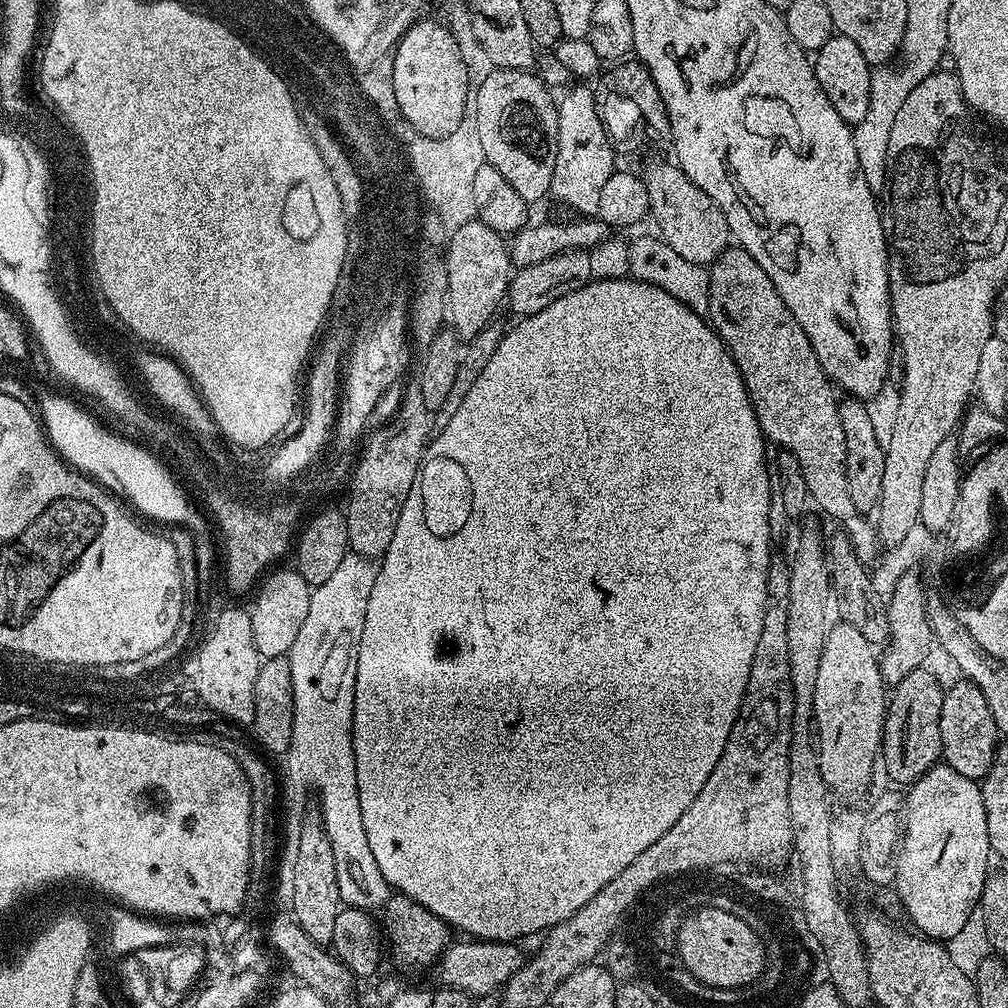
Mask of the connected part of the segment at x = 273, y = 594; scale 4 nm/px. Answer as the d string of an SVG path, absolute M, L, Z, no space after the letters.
M275 572L263 577L262 583L254 592L256 601L250 604L254 646L264 660L287 657L288 651L294 646L294 638L298 638L298 630L310 610L312 597L313 585L308 584L300 572Z

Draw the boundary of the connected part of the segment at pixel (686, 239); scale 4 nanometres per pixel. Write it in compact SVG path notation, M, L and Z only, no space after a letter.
M666 162L655 168L646 181L648 189L648 207L650 220L656 223L655 231L661 240L669 244L677 254L682 254L687 261L711 266L730 244L728 223L718 210L718 206L686 174L675 162Z

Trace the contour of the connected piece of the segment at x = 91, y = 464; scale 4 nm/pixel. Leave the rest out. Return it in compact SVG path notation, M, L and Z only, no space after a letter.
M39 392L37 409L49 443L56 449L57 455L71 467L88 476L96 474L95 482L98 484L108 480L107 491L112 487L112 480L116 480L116 484L120 484L120 488L128 492L126 502L154 520L174 522L198 530L200 520L185 503L181 492L176 491L168 476L161 472L156 461L137 451L137 448L113 440L112 436L101 432L87 416L76 411L70 404L64 403L64 400L45 398Z

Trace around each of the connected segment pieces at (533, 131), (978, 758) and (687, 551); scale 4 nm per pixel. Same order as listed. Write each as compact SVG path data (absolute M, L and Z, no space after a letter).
M493 67L493 72L485 75L484 90L474 92L474 125L477 136L483 141L488 164L518 190L518 195L529 202L540 200L551 193L551 179L554 177L555 152L558 150L558 120L557 101L552 96L544 81L535 71L523 68Z
M965 678L958 680L953 688L949 687L945 691L942 702L942 760L958 770L958 774L980 782L996 758L998 731L982 690Z
M625 278L625 279L623 279L623 280L592 280L592 281L591 281L591 282L589 282L589 283L586 283L586 284L584 284L584 285L583 285L583 286L581 286L581 288L579 288L579 289L578 289L578 290L574 290L574 291L573 291L573 292L571 292L571 293L570 293L570 294L566 294L566 295L565 295L565 296L563 296L563 297L562 297L562 298L558 298L558 299L557 299L557 300L555 300L555 301L554 301L554 302L550 302L550 306L546 306L546 310L538 310L538 314L534 314L534 315L533 315L533 316L525 316L525 317L523 317L523 319L521 319L521 320L520 320L520 321L519 321L519 322L516 322L516 325L514 325L514 326L513 326L513 328L512 328L512 329L510 329L510 330L509 330L509 332L508 332L508 329L507 329L507 331L505 331L505 332L504 332L504 333L503 333L503 335L501 335L501 337L500 337L500 345L499 345L499 346L498 346L498 350L494 350L494 354L490 354L490 362L486 362L486 366L485 366L485 367L484 367L484 368L483 368L483 369L482 369L482 374L478 374L478 382L474 382L474 386L470 386L470 391L469 391L469 392L467 392L467 393L466 393L466 398L465 398L465 400L464 400L464 401L462 401L462 406L458 406L458 411L457 411L457 412L456 412L456 413L455 413L455 414L454 414L454 418L450 418L450 422L446 422L446 423L445 423L445 424L443 424L443 426L442 426L442 427L441 427L441 428L440 428L440 429L439 429L439 431L437 431L437 432L436 432L436 433L435 433L435 435L433 435L433 436L432 436L432 437L431 437L431 440L430 440L430 443L429 443L429 445L428 445L428 447L427 447L427 449L426 449L426 451L425 451L425 453L424 453L424 458L423 458L423 460L421 460L421 461L420 461L420 472L419 472L419 474L417 474L417 475L416 475L416 481L415 481L415 482L414 482L414 486L413 486L413 487L412 487L412 489L411 489L411 490L410 490L410 494L409 494L409 495L408 495L408 497L407 497L407 498L406 498L406 502L405 502L405 503L404 503L404 505L403 505L403 506L402 506L402 514L398 514L398 526L394 526L394 538L390 538L390 546L389 546L389 547L388 547L388 548L387 548L387 550L386 550L386 551L385 551L385 552L384 552L384 554L383 554L383 557L382 557L382 559L381 559L381 560L380 560L380 561L379 561L379 564L378 564L378 567L377 567L377 570L376 570L376 577L375 577L375 578L374 578L374 590L370 590L370 602L366 602L366 622L365 622L365 623L364 623L364 625L363 625L363 626L362 626L362 642L361 642L361 643L360 643L360 645L359 645L359 646L358 646L358 666L357 666L357 667L356 667L356 681L355 681L355 682L354 682L354 710L353 710L353 711L352 711L352 745L353 745L353 746L354 746L354 762L355 762L355 763L356 763L356 781L357 781L357 782L358 782L358 802L359 802L359 803L360 803L360 805L361 805L361 806L362 806L362 827L364 827L364 829L365 829L365 830L366 830L366 842L370 842L370 854L374 854L374 862L378 862L378 870L382 870L382 878L386 878L386 882L387 882L387 883L388 883L388 886L389 886L389 889L392 889L392 890L395 890L395 891L396 891L396 892L397 892L397 893L399 893L399 895L401 895L401 896L408 896L408 897L410 897L410 898L411 898L411 900L413 900L413 901L414 901L414 902L418 902L418 903L419 903L419 904L421 904L421 905L422 905L422 906L426 906L426 910L430 910L430 914L434 914L434 915L435 915L435 916L437 916L437 917L438 917L438 918L442 918L442 919L443 919L443 920L444 920L444 923L445 923L445 924L447 924L447 925L448 925L448 927L449 927L449 929L452 929L452 930L455 930L455 931L456 931L456 928L457 928L457 930L458 930L458 931L460 931L460 934L467 934L467 935L468 935L468 936L469 936L469 937L472 937L472 938L475 938L475 939L477 939L477 940L499 940L499 941L501 941L501 942L520 942L520 941L523 941L523 939L522 939L522 938L523 938L523 936L532 936L532 935L534 935L534 934L535 934L535 932L540 932L540 933L539 933L539 934L544 934L544 933L547 933L547 931L548 931L548 929L550 929L550 928L552 928L552 927L553 927L553 926L554 926L554 925L555 925L555 924L560 924L560 923L561 923L561 922L562 922L562 921L564 921L564 920L565 920L565 919L566 919L566 918L570 918L570 917L571 917L571 916L573 916L573 914L574 914L574 913L575 913L575 912L577 912L577 911L578 911L578 910L582 910L582 906L586 906L586 902L590 902L590 898L594 898L594 894L598 894L598 890L602 890L602 886L606 886L606 882L610 882L610 878L618 878L618 874L622 874L622 870L626 870L626 866L630 866L630 862L634 862L634 858L638 858L638 854L642 854L642 850L646 850L646 849L647 849L647 848L649 848L649 846L654 846L654 842L658 842L658 838L662 838L662 834L666 834L666 830L670 830L670 826L674 826L674 822L678 822L678 818L682 818L682 813L683 813L683 812L685 812L685 810L686 810L686 806L690 806L690 802L694 802L694 798L698 798L698 790L702 790L702 786L706 786L706 778L710 778L710 770L714 770L714 766L718 766L718 758L722 758L722 750L726 750L726 742L727 742L727 741L728 741L728 739L729 739L729 738L730 738L730 730L731 730L731 729L732 729L732 727L733 727L733 726L734 726L734 722L735 722L735 721L736 721L736 719L737 719L737 718L738 718L738 714L739 714L739 713L740 713L740 707L741 707L741 706L742 706L742 702L743 702L743 701L744 701L744 695L745 695L745 694L746 694L746 686L747 686L747 685L748 685L748 679L749 679L749 678L750 678L750 670L751 670L751 669L752 669L752 663L753 663L753 662L754 662L754 649L756 649L756 647L758 647L758 638L759 638L759 636L761 636L761 634L762 634L762 618L763 618L763 617L764 617L764 613L765 613L765 611L766 611L766 605L767 605L767 604L768 604L768 603L769 603L769 600L770 600L770 597L769 597L769 595L768 595L768 561L769 561L769 560L771 560L771 559L773 559L773 556L774 556L774 552L772 552L772 543L774 543L774 537L773 537L773 535L772 535L772 531L771 531L771 530L770 530L770 502L771 502L771 501L772 501L772 494L773 494L773 491L774 491L774 481L773 481L773 480L771 480L771 479L770 479L770 478L768 478L768 477L767 477L767 468L768 468L768 466L767 466L767 460L766 460L766 437L765 437L765 435L764 435L764 431L763 431L763 430L762 430L762 429L761 429L761 428L760 428L760 423L759 423L759 422L758 422L758 418L757 418L757 417L756 417L756 407L755 407L755 406L753 406L753 404L752 404L752 399L750 399L750 397L748 397L748 391L747 391L747 390L746 390L746 386L745 386L745 385L744 385L744 379L743 379L743 378L742 378L742 374L741 374L741 373L740 373L740 371L739 371L739 370L738 370L738 366L737 366L737 365L736 365L736 363L735 363L735 362L734 362L734 358L733 358L733 357L732 357L732 355L730 355L730 353L729 353L729 352L728 352L728 348L727 348L727 346L725 346L725 345L724 345L724 340L723 340L723 338L722 338L722 337L721 337L721 336L719 336L719 334L718 334L718 333L716 333L716 329L715 329L715 328L713 328L713 327L712 327L712 325L711 325L711 323L709 323L709 321L708 321L708 320L707 320L707 319L705 319L705 317L704 317L704 316L703 316L703 315L700 315L700 314L698 314L698 313L696 313L696 312L695 312L695 311L694 311L694 310L692 310L692 309L691 309L691 308L690 308L690 306L688 306L688 305L687 305L687 304L684 304L684 303L682 303L682 301L679 301L679 300L678 300L678 298L674 298L674 297L672 297L672 296L671 296L671 295L670 295L670 294L668 294L668 293L667 293L667 292L666 292L666 290L662 290L662 289L660 289L660 288L659 288L659 287L658 287L658 286L656 286L656 285L652 285L652 284L647 284L647 282L646 282L646 281L640 281L640 280L635 280L635 279L633 279L633 278Z

